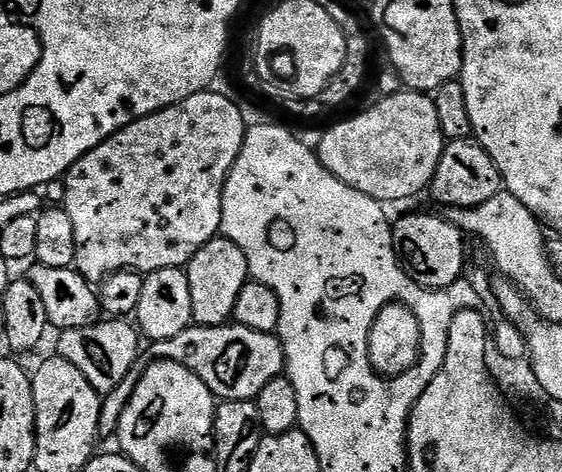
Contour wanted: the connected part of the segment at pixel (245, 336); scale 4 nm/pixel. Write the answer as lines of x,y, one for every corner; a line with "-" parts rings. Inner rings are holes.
226,325
224,327
199,327
190,326
187,332
189,339
189,359
187,366
192,369
197,376
208,385
218,400
228,401
231,399
256,400
259,393
263,393
263,388
271,381
282,378
285,375
285,350
276,334
268,331
256,331
246,327
236,325

